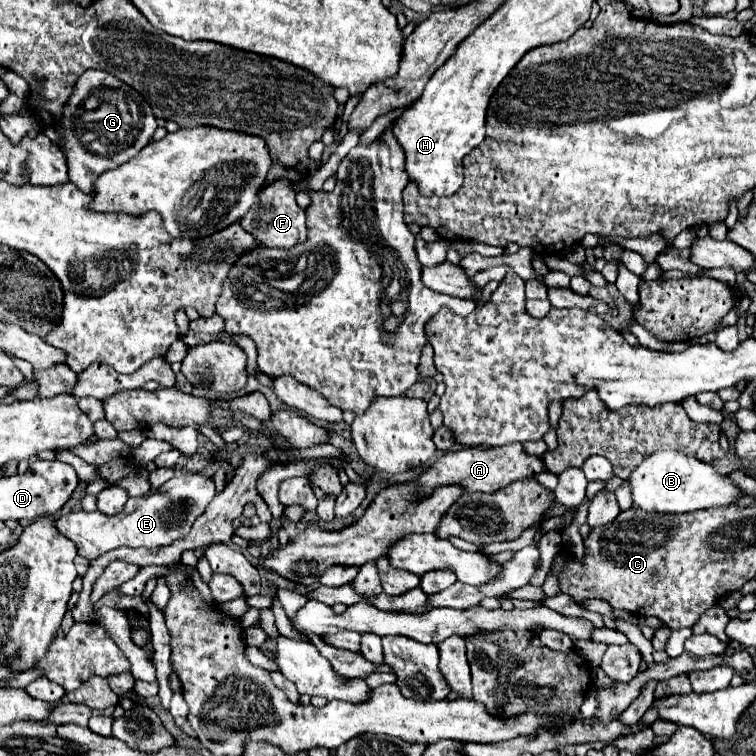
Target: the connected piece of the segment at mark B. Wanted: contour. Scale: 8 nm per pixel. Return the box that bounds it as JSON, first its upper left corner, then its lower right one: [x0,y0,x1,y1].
[629,450,741,514]

